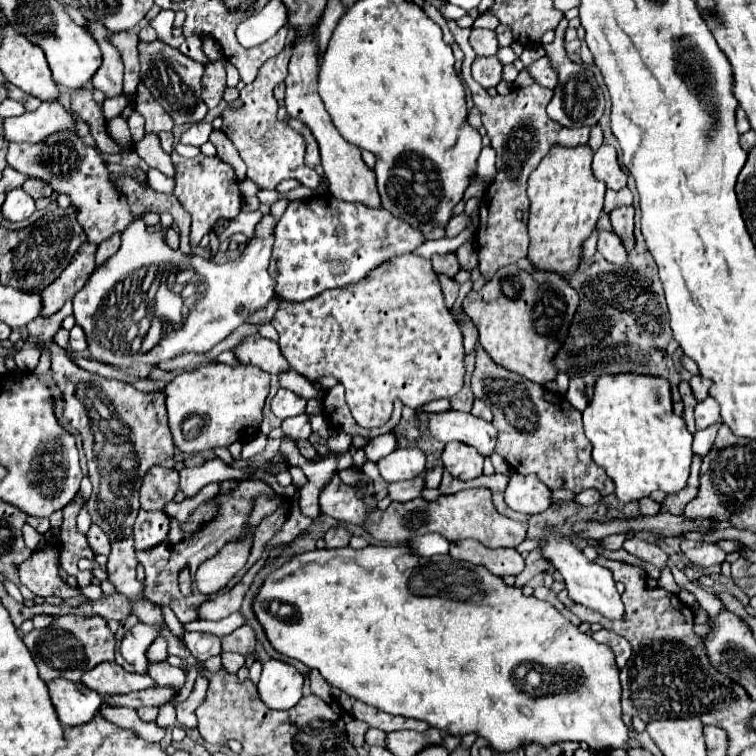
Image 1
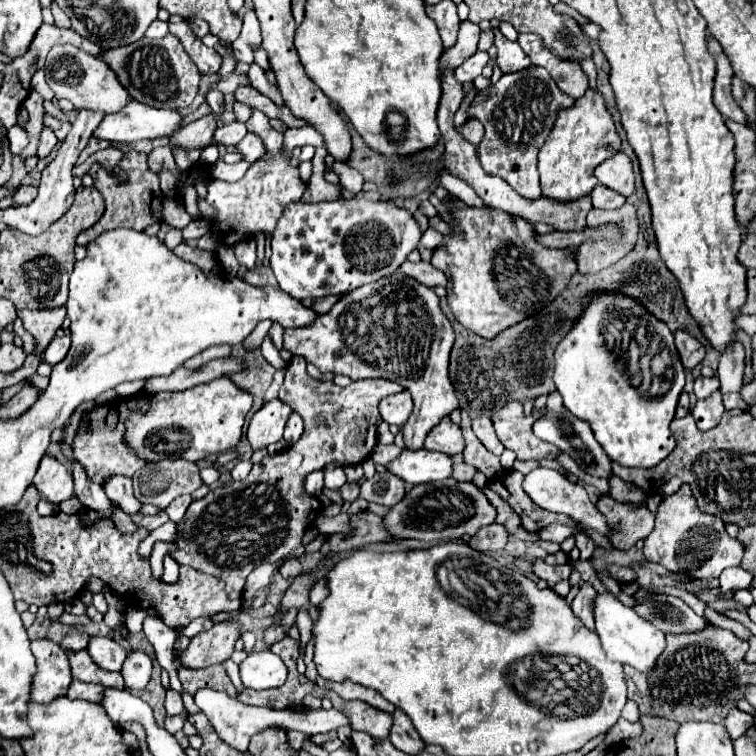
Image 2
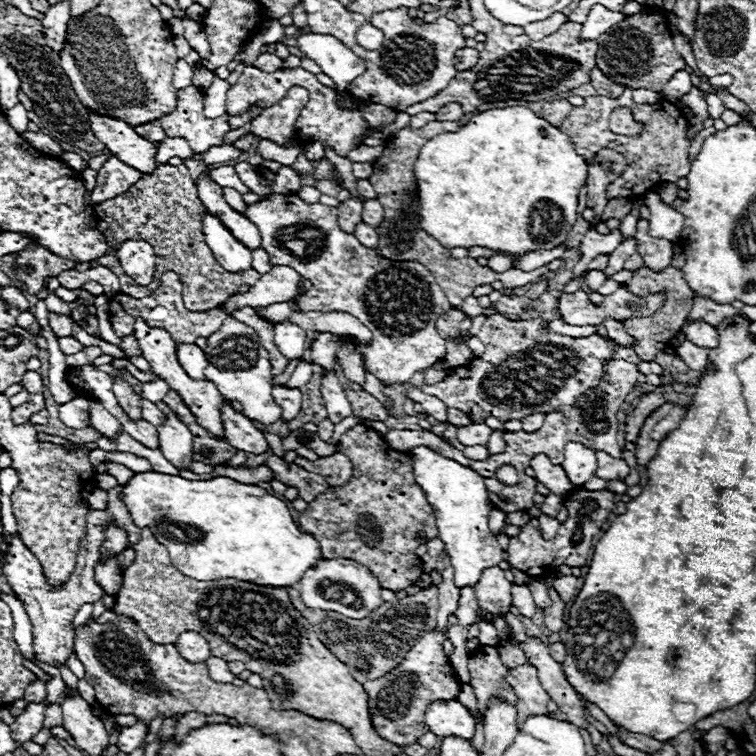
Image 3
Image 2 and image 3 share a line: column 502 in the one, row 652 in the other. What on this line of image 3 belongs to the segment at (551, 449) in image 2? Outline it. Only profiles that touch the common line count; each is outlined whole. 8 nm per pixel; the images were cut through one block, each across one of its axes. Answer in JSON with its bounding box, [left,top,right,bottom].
[364,628,460,746]

